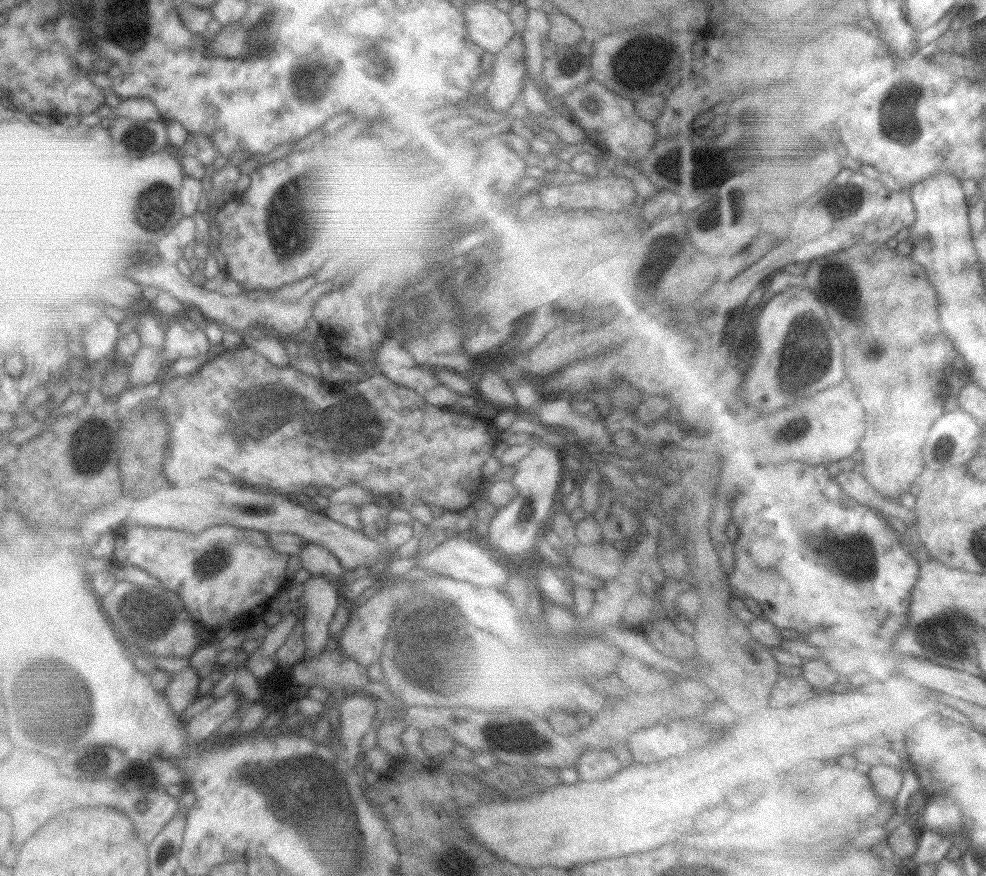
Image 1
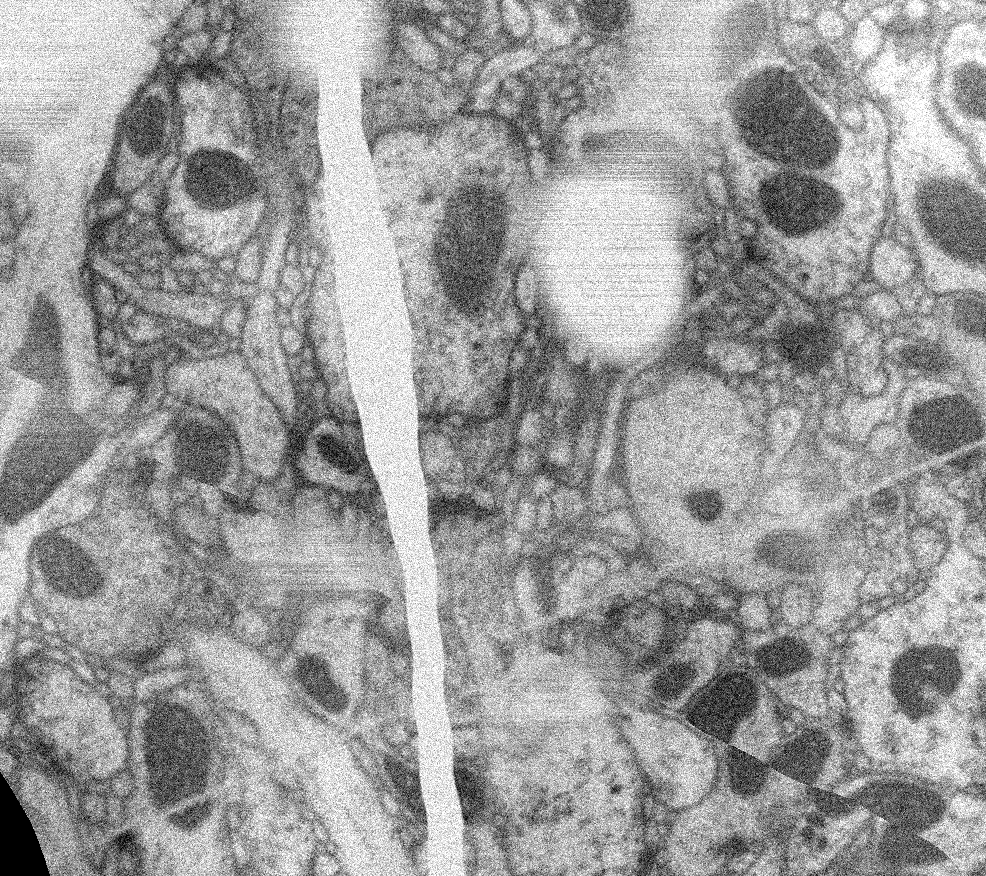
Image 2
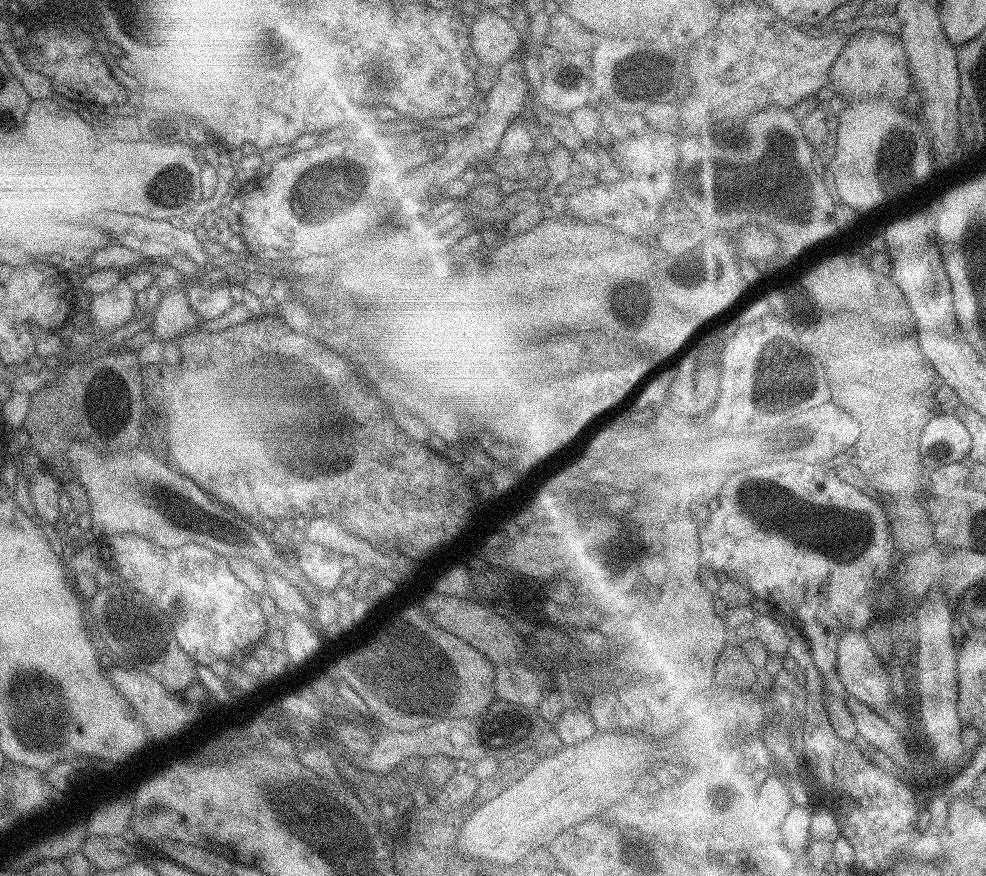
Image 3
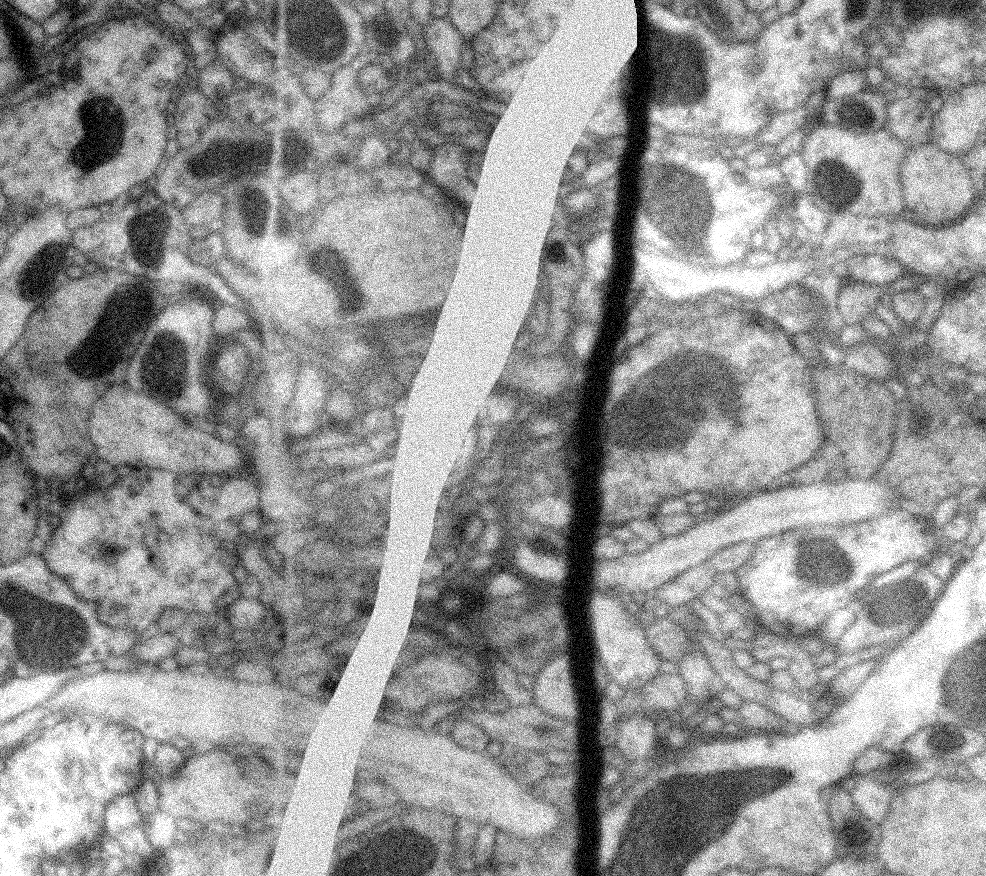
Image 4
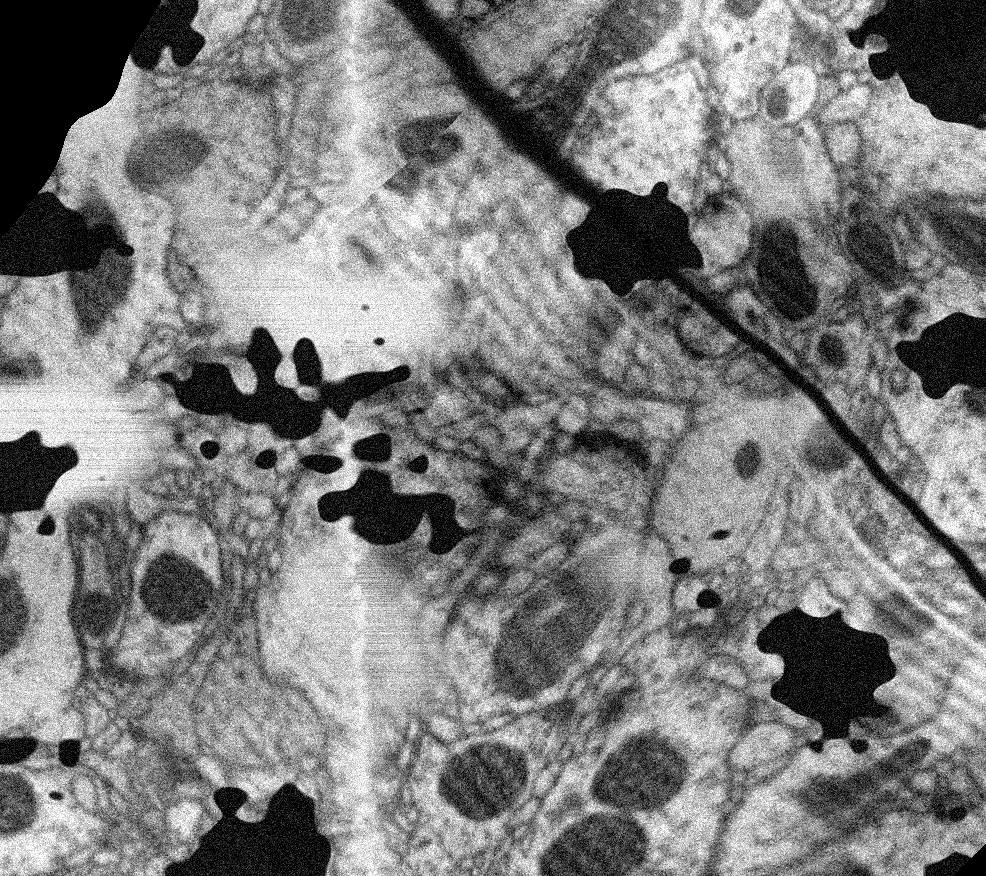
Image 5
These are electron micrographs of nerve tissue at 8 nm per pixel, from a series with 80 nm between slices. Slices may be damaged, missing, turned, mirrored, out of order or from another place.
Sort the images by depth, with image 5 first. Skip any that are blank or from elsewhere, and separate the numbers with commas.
5, 2, 4, 1, 3

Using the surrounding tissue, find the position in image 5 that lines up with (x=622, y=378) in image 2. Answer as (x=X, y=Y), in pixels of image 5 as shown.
(x=622, y=545)

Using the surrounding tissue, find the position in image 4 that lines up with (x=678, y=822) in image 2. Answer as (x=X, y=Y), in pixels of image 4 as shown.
(x=79, y=448)

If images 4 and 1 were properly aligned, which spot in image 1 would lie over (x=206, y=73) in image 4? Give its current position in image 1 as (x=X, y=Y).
(x=763, y=85)

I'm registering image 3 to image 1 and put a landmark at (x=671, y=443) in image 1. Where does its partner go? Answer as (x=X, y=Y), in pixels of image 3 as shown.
(x=642, y=441)

